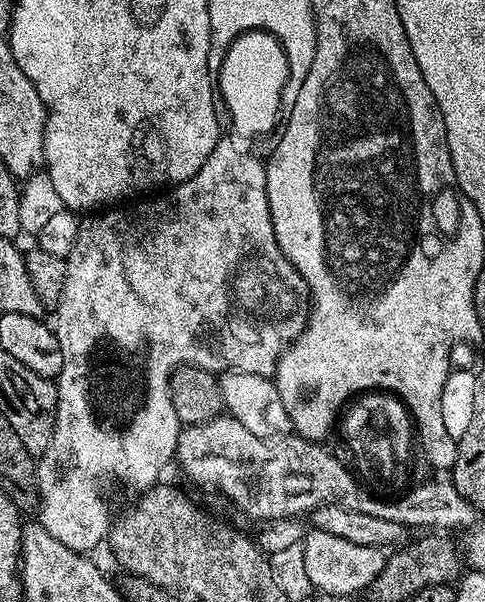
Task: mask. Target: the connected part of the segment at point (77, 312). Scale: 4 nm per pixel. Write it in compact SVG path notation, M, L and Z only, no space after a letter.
M261 155L255 160L208 160L193 178L177 185L171 192L174 192L171 196L158 194L155 195L158 196L155 200L146 200L143 204L114 206L109 210L87 215L87 220L83 219L79 223L72 254L65 257L64 294L60 294L56 309L58 317L52 320L54 333L58 336L60 350L64 354L64 366L56 378L58 413L54 419L52 442L37 461L40 503L36 516L43 530L52 534L56 542L64 542L68 550L83 554L93 553L93 548L110 535L112 515L110 516L109 506L102 504L102 480L119 480L120 483L135 488L135 493L141 494L159 483L161 476L158 475L165 470L169 460L171 463L175 459L180 425L170 393L170 373L183 364L193 364L195 368L203 368L215 374L233 370L273 377L283 351L306 329L310 317L310 291L306 279L292 266L274 237L266 189L266 165Z

